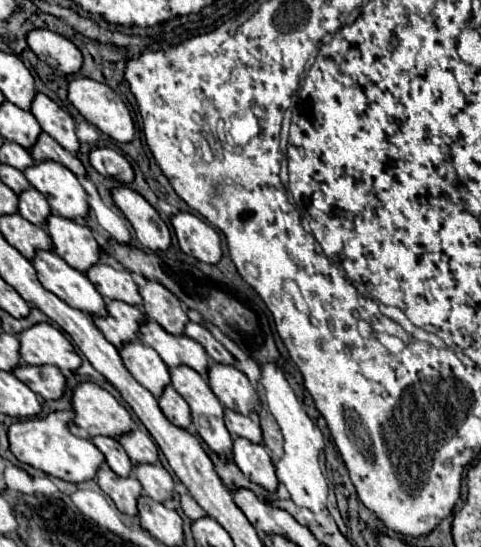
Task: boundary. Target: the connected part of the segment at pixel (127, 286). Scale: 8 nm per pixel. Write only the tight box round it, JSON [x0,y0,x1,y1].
[88,261,142,305]

